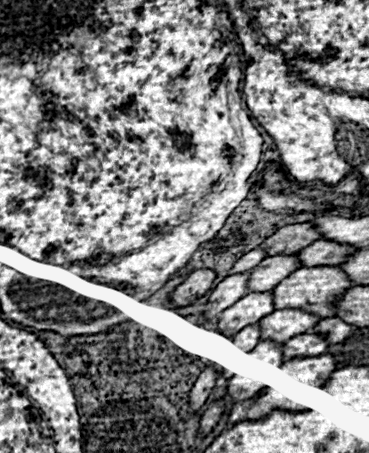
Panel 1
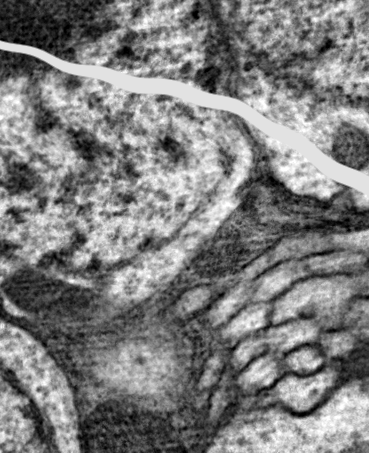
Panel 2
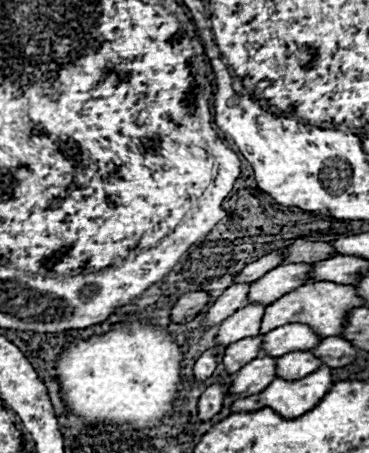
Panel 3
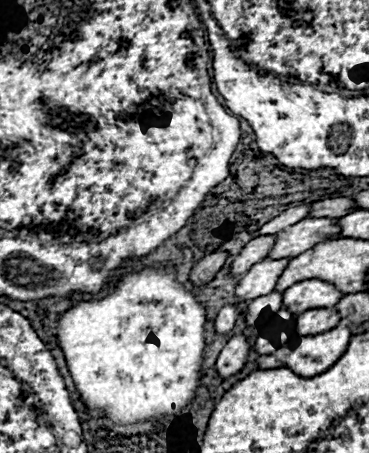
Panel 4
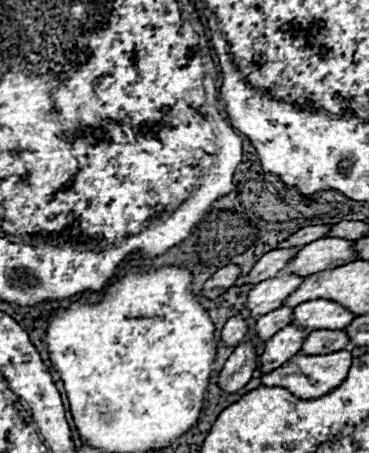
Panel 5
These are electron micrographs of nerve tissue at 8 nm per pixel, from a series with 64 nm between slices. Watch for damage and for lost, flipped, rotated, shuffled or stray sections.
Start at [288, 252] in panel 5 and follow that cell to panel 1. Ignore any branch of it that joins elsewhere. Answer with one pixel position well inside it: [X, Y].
[235, 287]

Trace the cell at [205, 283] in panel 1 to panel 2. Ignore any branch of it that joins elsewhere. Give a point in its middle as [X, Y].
[189, 305]

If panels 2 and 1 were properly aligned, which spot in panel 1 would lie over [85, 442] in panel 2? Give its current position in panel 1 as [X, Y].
[83, 444]

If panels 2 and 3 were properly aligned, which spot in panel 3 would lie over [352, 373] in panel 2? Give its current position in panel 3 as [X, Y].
[340, 378]

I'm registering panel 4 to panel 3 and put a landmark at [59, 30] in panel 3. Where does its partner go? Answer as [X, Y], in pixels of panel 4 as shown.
[58, 2]

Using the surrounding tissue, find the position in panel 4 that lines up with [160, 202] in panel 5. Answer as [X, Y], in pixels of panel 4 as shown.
[154, 185]

